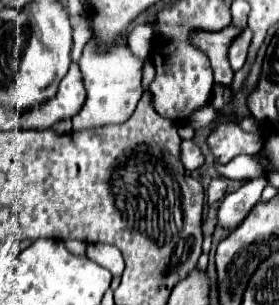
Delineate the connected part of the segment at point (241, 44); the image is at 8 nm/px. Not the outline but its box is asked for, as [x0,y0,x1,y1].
[228,27,252,72]

